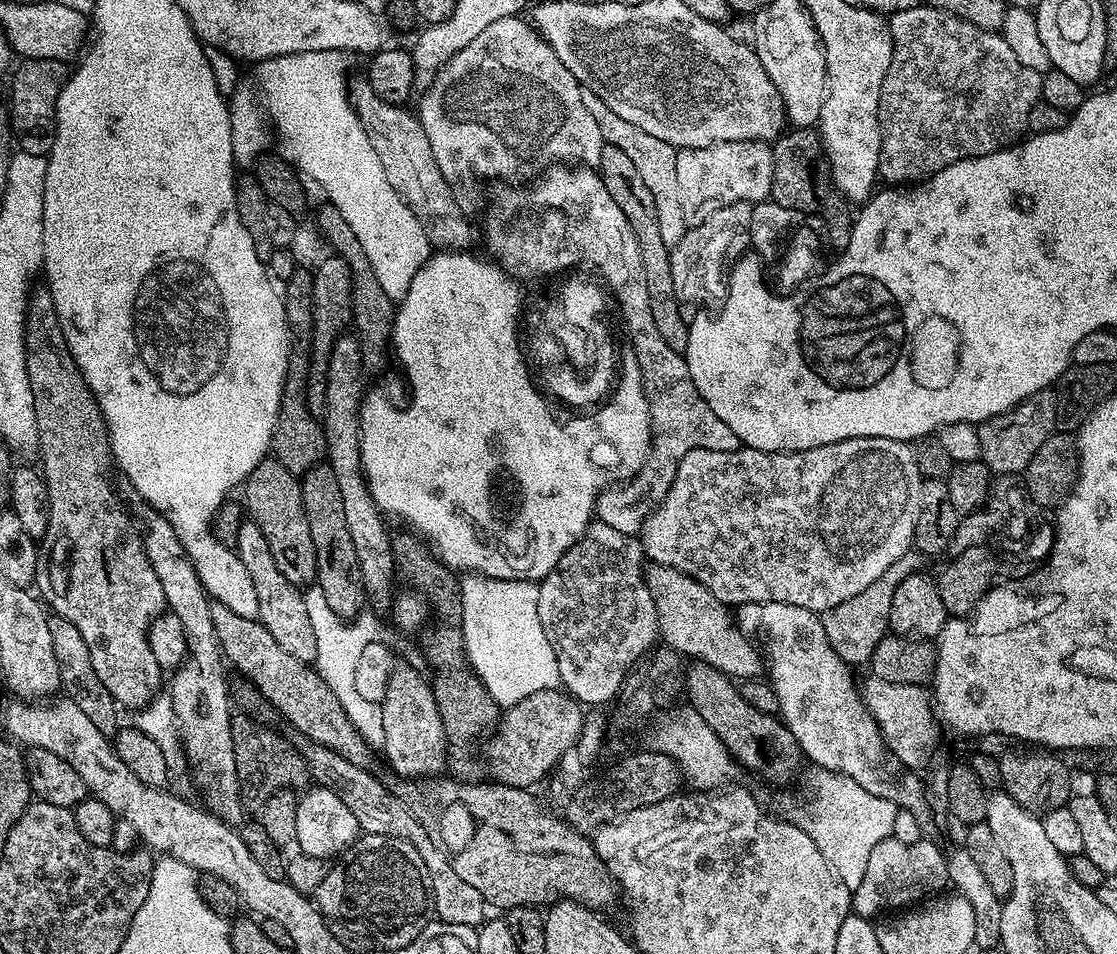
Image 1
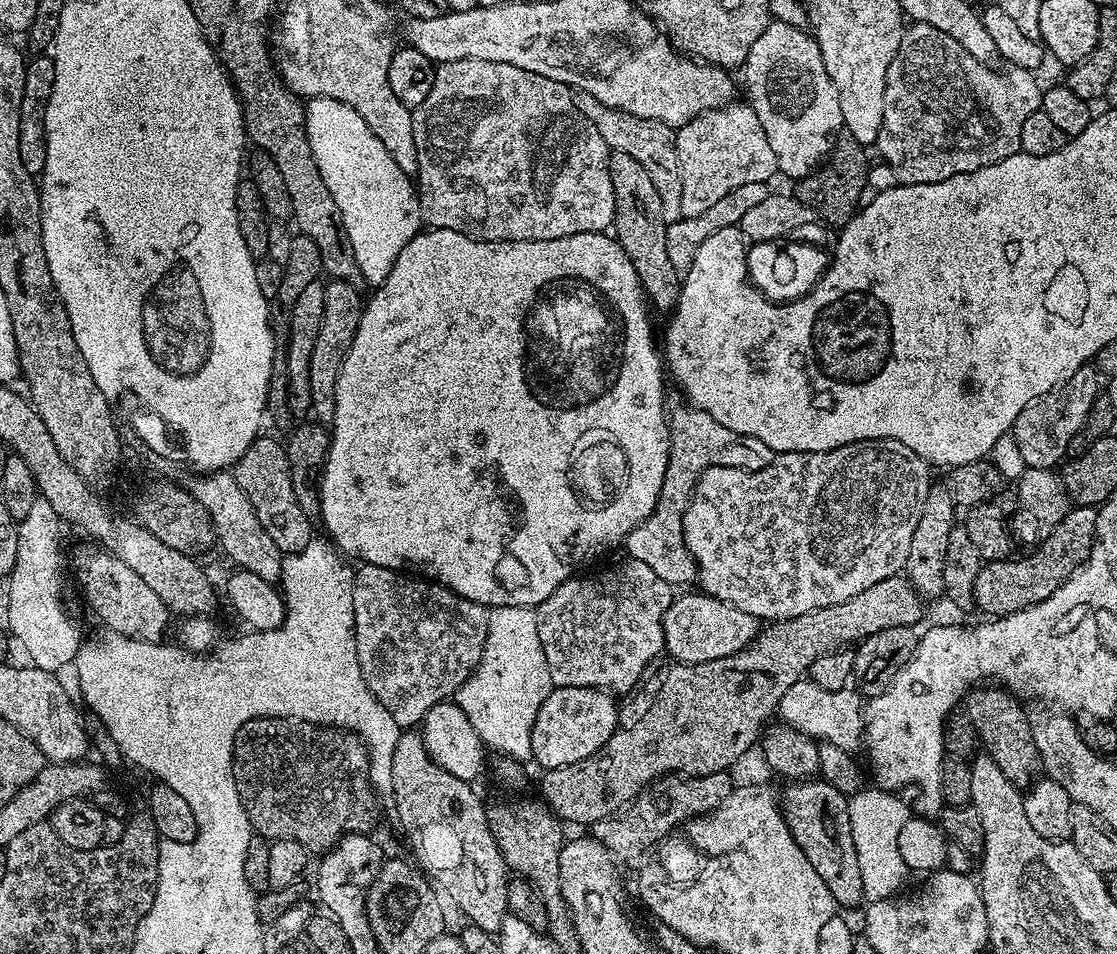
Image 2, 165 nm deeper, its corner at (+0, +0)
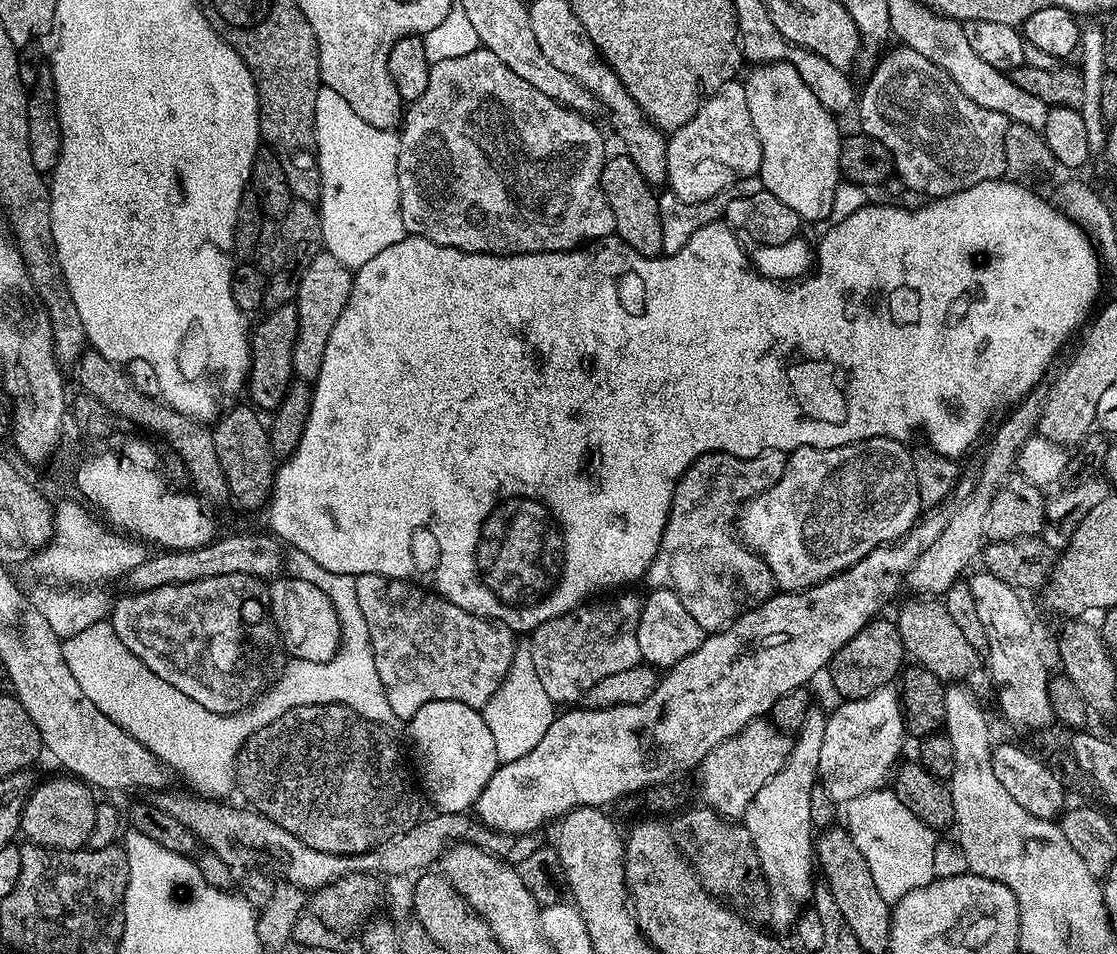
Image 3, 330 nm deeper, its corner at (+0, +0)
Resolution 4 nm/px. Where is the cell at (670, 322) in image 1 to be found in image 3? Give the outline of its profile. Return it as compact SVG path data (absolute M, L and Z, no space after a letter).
M626 154L619 155L609 155L605 159L600 175L600 189L604 192L606 202L610 202L610 210L614 210L615 235L634 250L638 250L638 254L661 255L664 247L662 246L662 226L660 225L657 193L653 185L646 182L642 170L638 170L635 162Z

